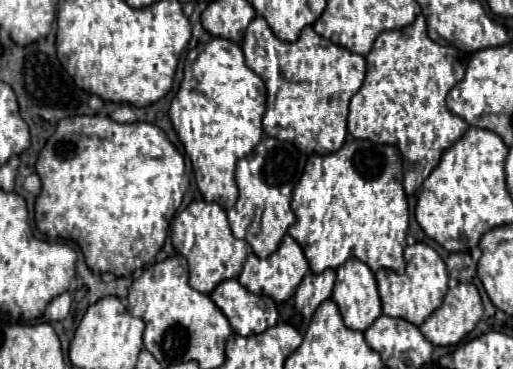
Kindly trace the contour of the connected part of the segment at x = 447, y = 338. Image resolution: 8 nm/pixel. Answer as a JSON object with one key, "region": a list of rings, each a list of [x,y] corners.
{"region":[[[460,283],[448,291],[442,307],[420,325],[420,331],[432,345],[458,345],[476,327],[482,313],[478,289],[472,283]]]}

